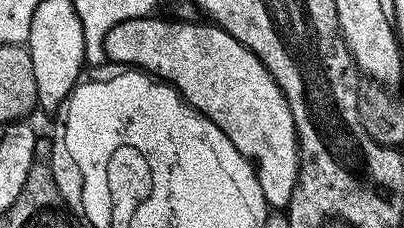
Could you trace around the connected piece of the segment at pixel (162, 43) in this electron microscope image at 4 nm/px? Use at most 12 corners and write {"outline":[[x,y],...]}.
{"outline":[[132,20],[108,63],[176,88],[253,163],[270,209],[301,173],[291,106],[223,29]]}

